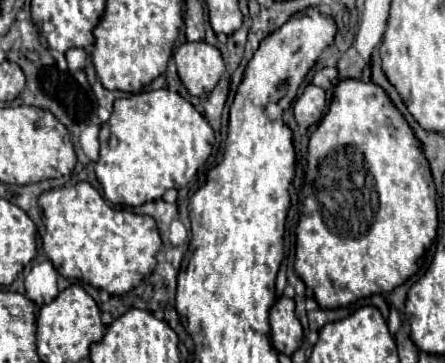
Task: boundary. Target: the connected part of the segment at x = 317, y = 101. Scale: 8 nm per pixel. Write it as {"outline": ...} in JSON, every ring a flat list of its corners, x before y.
{"outline":[[308,85,304,89,304,93,296,99,294,103,294,117,296,123,304,129,308,129,310,125,316,125,322,119,322,111,326,105,326,95,320,87]]}

